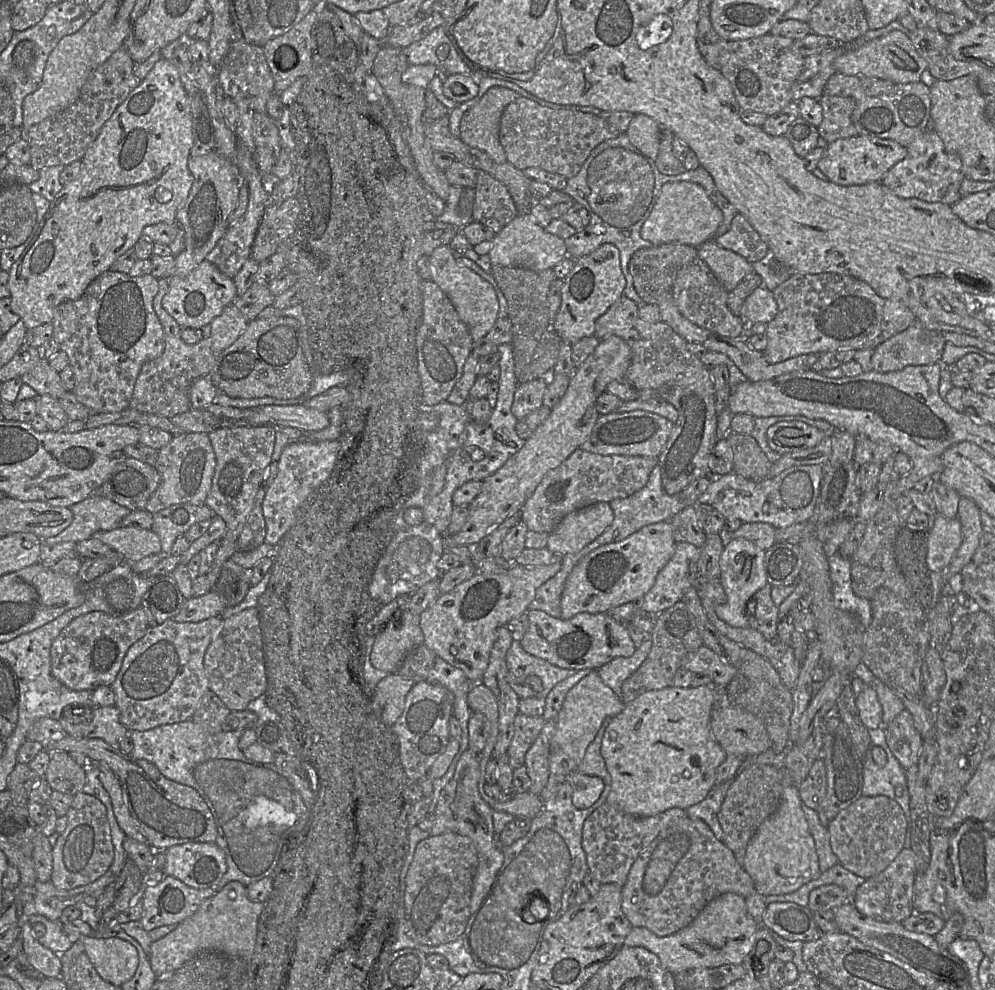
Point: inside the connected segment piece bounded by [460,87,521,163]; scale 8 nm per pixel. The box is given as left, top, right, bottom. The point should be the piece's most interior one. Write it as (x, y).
(479, 128)

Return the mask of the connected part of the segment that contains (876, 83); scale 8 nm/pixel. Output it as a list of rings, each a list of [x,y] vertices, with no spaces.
[[[836,72],[827,81],[823,94],[851,97],[855,100],[852,122],[859,135],[892,139],[906,148],[926,130],[930,118],[930,88],[920,81],[894,83],[876,77]]]

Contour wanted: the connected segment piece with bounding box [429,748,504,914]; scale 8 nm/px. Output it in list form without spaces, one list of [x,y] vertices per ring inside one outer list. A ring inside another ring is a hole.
[[[469,748],[462,753],[452,779],[445,785],[435,810],[435,819],[430,836],[454,832],[469,837],[477,850],[478,866],[473,877],[470,913],[474,914],[482,906],[491,892],[496,875],[504,862],[501,849],[494,844],[493,810],[481,798],[478,791],[480,778],[479,755]]]

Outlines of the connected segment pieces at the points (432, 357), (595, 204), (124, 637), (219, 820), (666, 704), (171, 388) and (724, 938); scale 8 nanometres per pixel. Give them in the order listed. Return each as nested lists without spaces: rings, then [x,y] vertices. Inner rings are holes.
[[[422,280],[423,315],[416,332],[418,373],[422,383],[424,407],[445,401],[461,378],[464,364],[472,353],[474,341],[453,303],[432,280]]]
[[[620,134],[617,138],[599,144],[592,150],[580,172],[567,179],[567,186],[563,190],[573,198],[577,206],[585,207],[591,216],[591,221],[587,227],[564,240],[567,247],[567,257],[579,259],[591,254],[603,244],[615,245],[620,251],[621,268],[626,279],[624,295],[637,303],[639,307],[644,305],[645,303],[635,290],[633,278],[629,271],[629,262],[637,250],[653,246],[651,242],[641,237],[640,231],[660,195],[663,185],[667,182],[680,181],[693,182],[704,188],[709,198],[723,213],[723,221],[717,229],[716,237],[727,232],[732,219],[738,212],[719,192],[706,169],[700,166],[696,170],[686,170],[679,175],[664,175],[659,172],[654,160],[646,157],[632,145],[626,134]],[[597,224],[605,227],[605,233],[601,235],[593,233],[593,227]]]
[[[139,606],[122,616],[113,616],[93,611],[72,620],[54,639],[51,649],[51,674],[71,690],[94,690],[99,686],[110,686],[122,666],[123,659],[132,644],[141,639],[149,628],[146,610]]]
[[[187,719],[185,721],[172,724],[162,724],[145,731],[129,731],[131,732],[131,738],[133,740],[133,750],[130,754],[133,758],[147,760],[153,763],[166,778],[194,788],[209,807],[217,828],[217,837],[215,843],[224,852],[227,863],[227,870],[225,874],[222,876],[217,886],[212,887],[215,893],[220,891],[230,881],[238,881],[243,885],[248,886],[265,877],[272,877],[281,858],[281,851],[287,842],[287,838],[291,832],[291,829],[296,823],[303,824],[306,820],[307,813],[311,812],[302,800],[301,795],[292,787],[292,785],[274,763],[257,762],[245,756],[243,750],[238,745],[243,731],[244,729],[238,729],[235,731],[221,731],[216,734],[209,734],[205,732],[199,725],[197,725],[192,719]]]
[[[668,686],[647,691],[628,703],[606,728],[601,756],[611,776],[611,791],[606,803],[638,817],[649,817],[671,808],[683,810],[701,802],[715,787],[716,770],[727,757],[711,732],[711,716],[719,703],[713,686]]]
[[[169,279],[159,281],[159,291],[154,298],[154,310],[163,326],[165,348],[162,354],[145,362],[136,379],[130,408],[140,413],[149,413],[166,418],[172,418],[191,409],[190,388],[193,382],[201,377],[210,377],[215,364],[216,355],[212,352],[211,341],[202,339],[195,344],[186,344],[181,338],[182,328],[162,306],[162,300],[169,290]]]
[[[728,892],[710,901],[686,927],[668,936],[657,936],[644,927],[633,927],[626,936],[627,947],[644,947],[658,956],[672,974],[696,968],[740,964],[751,951],[758,923],[752,918],[742,895]]]

